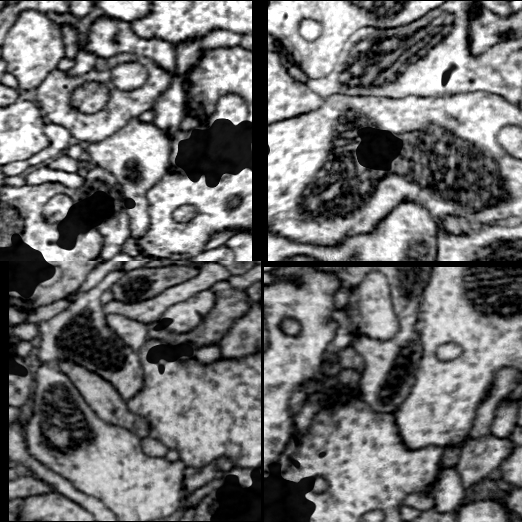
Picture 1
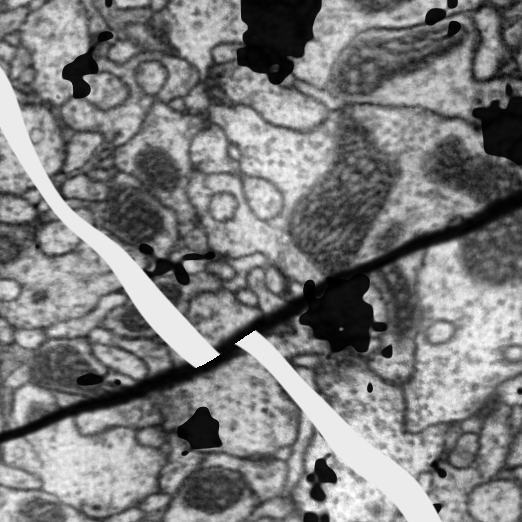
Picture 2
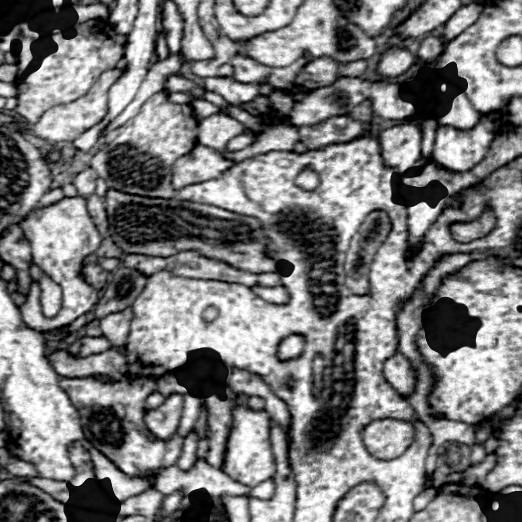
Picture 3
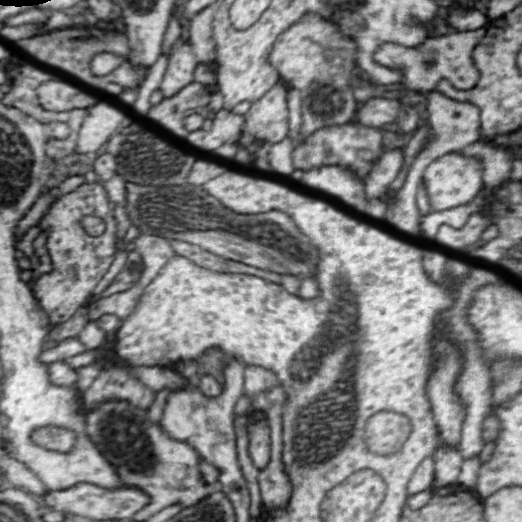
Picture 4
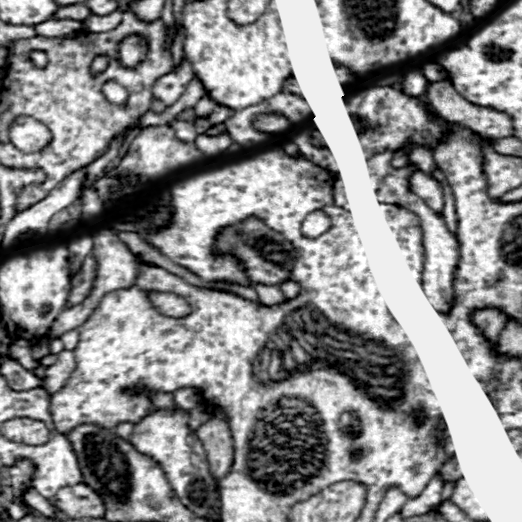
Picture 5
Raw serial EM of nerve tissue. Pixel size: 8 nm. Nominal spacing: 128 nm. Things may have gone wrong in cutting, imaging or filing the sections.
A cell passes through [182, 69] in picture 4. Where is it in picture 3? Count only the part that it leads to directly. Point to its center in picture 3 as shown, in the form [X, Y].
[173, 24]

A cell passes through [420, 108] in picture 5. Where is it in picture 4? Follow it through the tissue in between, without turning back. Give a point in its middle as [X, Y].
[356, 149]

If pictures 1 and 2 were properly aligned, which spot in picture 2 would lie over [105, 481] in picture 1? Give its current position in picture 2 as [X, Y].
[83, 473]

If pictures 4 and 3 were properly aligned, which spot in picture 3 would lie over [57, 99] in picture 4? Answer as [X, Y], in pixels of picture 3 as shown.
[54, 119]

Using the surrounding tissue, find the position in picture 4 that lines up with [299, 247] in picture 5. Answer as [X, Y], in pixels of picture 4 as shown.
[333, 254]

